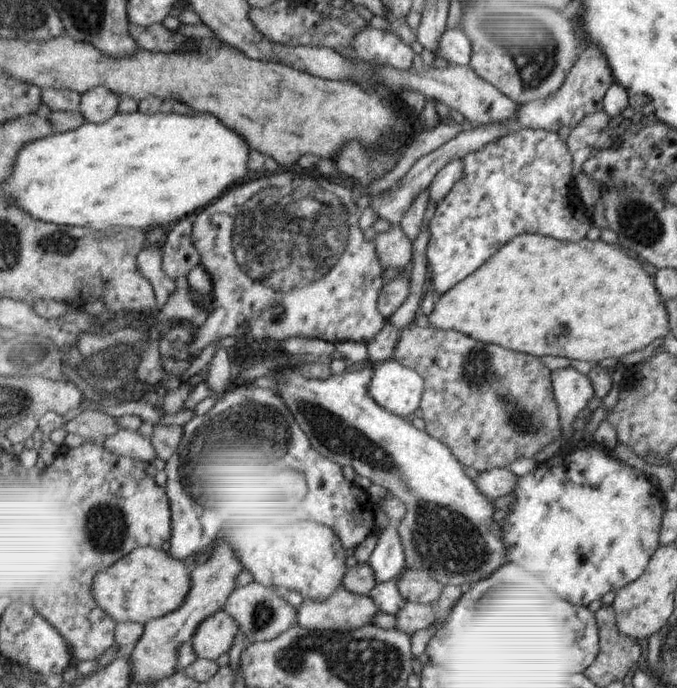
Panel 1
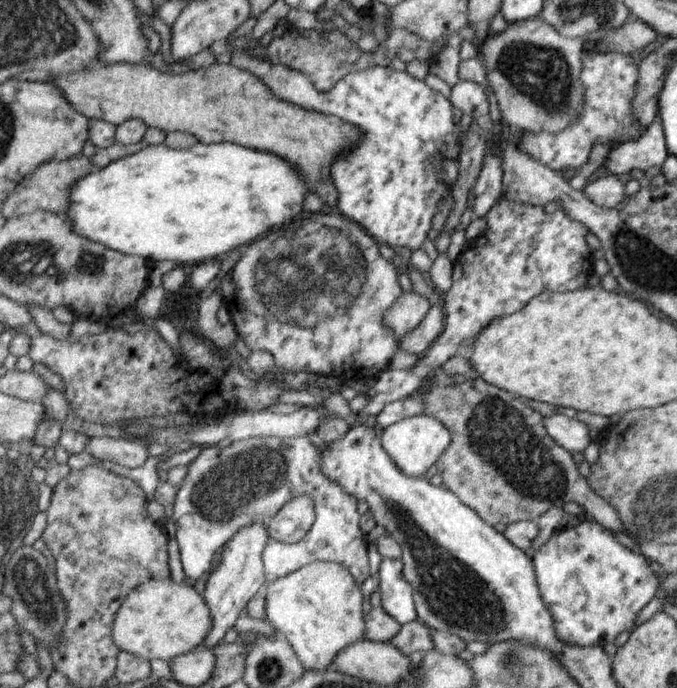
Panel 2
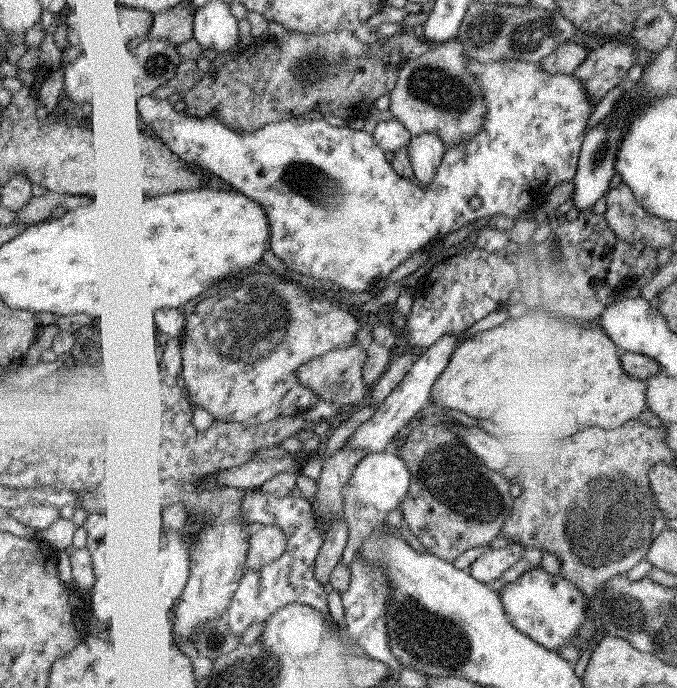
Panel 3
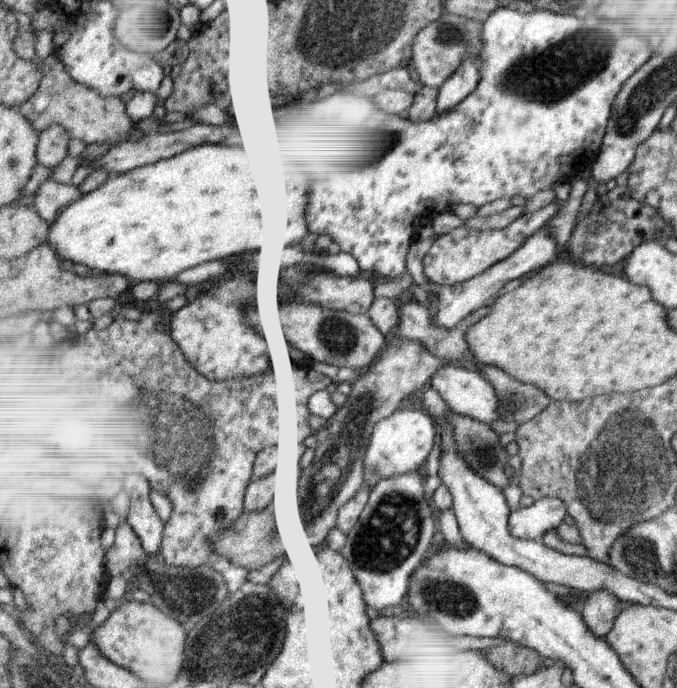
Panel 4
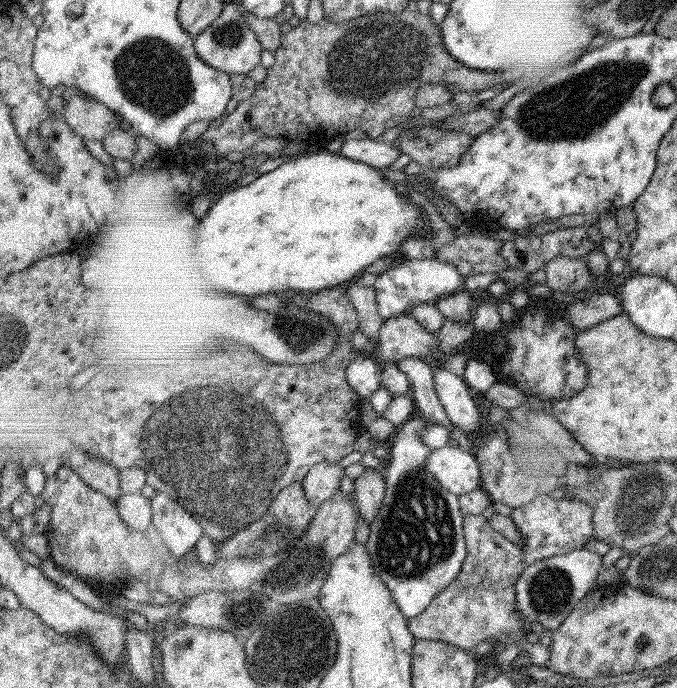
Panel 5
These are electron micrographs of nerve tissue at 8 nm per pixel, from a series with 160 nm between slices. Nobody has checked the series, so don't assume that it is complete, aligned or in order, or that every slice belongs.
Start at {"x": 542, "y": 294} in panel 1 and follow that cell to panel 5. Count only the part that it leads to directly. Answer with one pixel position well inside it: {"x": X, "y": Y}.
{"x": 645, "y": 401}

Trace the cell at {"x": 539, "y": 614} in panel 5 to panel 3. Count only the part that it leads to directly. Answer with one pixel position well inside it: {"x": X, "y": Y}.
{"x": 486, "y": 569}

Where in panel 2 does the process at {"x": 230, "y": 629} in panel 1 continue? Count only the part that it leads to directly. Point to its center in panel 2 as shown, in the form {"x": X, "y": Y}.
{"x": 195, "y": 669}

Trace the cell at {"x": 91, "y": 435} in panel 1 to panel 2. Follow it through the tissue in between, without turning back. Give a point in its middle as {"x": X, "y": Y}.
{"x": 131, "y": 454}

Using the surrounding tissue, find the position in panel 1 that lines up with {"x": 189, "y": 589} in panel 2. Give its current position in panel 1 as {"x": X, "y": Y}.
{"x": 185, "y": 556}

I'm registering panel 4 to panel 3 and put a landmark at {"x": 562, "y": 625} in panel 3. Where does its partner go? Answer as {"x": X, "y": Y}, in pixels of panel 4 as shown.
{"x": 590, "y": 582}

